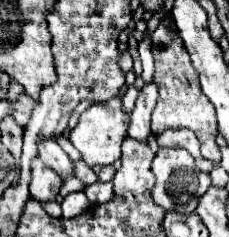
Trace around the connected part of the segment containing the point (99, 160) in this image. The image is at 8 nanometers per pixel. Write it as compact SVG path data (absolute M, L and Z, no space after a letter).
M116 96L108 104L92 104L86 112L82 112L74 130L70 130L70 142L82 154L82 160L88 166L108 166L120 158L120 146L128 138L130 112L124 112L122 98Z

